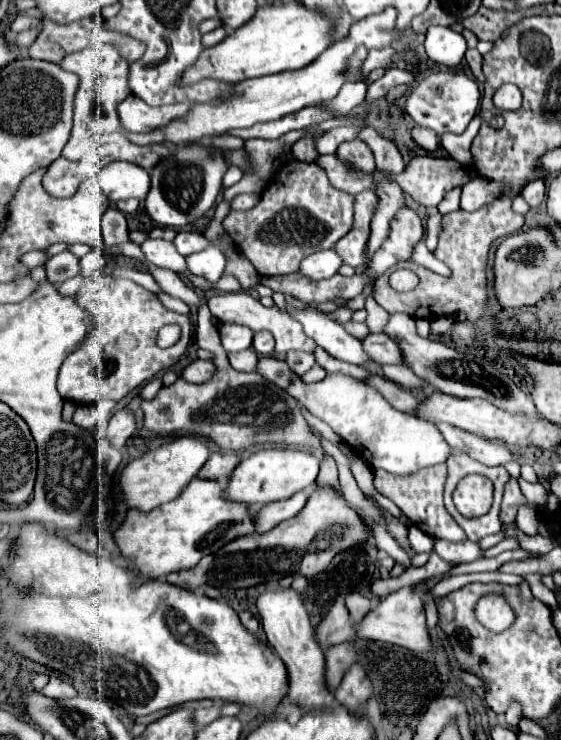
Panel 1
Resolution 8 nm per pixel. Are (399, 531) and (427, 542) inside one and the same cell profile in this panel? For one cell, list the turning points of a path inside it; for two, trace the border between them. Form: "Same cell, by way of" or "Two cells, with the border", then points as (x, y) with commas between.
Two cells, with the border (408, 523), (407, 544), (409, 548), (413, 551), (413, 554)

